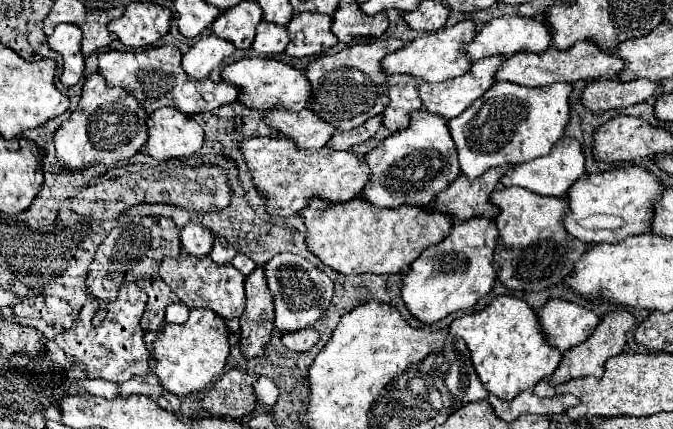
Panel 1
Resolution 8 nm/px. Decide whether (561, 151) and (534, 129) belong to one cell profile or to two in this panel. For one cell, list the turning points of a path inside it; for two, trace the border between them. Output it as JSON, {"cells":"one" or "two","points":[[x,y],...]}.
{"cells":"two","points":[[511,165],[525,164],[540,156],[547,156],[550,150],[552,150],[552,146],[560,138],[564,137]]}

